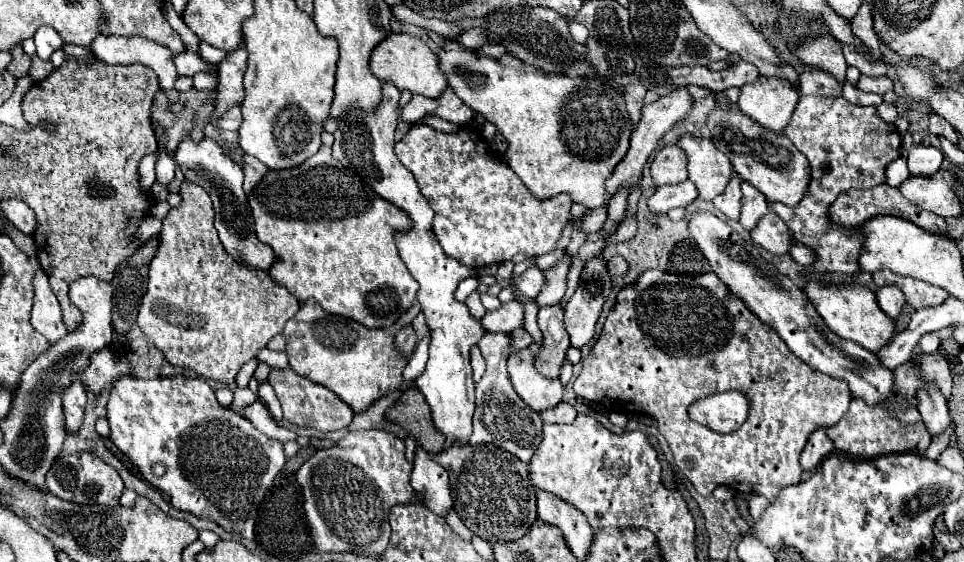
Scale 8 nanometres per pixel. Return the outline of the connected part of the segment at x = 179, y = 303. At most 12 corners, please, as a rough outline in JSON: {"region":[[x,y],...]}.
{"region":[[185,180],[137,326],[229,386],[299,302],[225,252]]}

